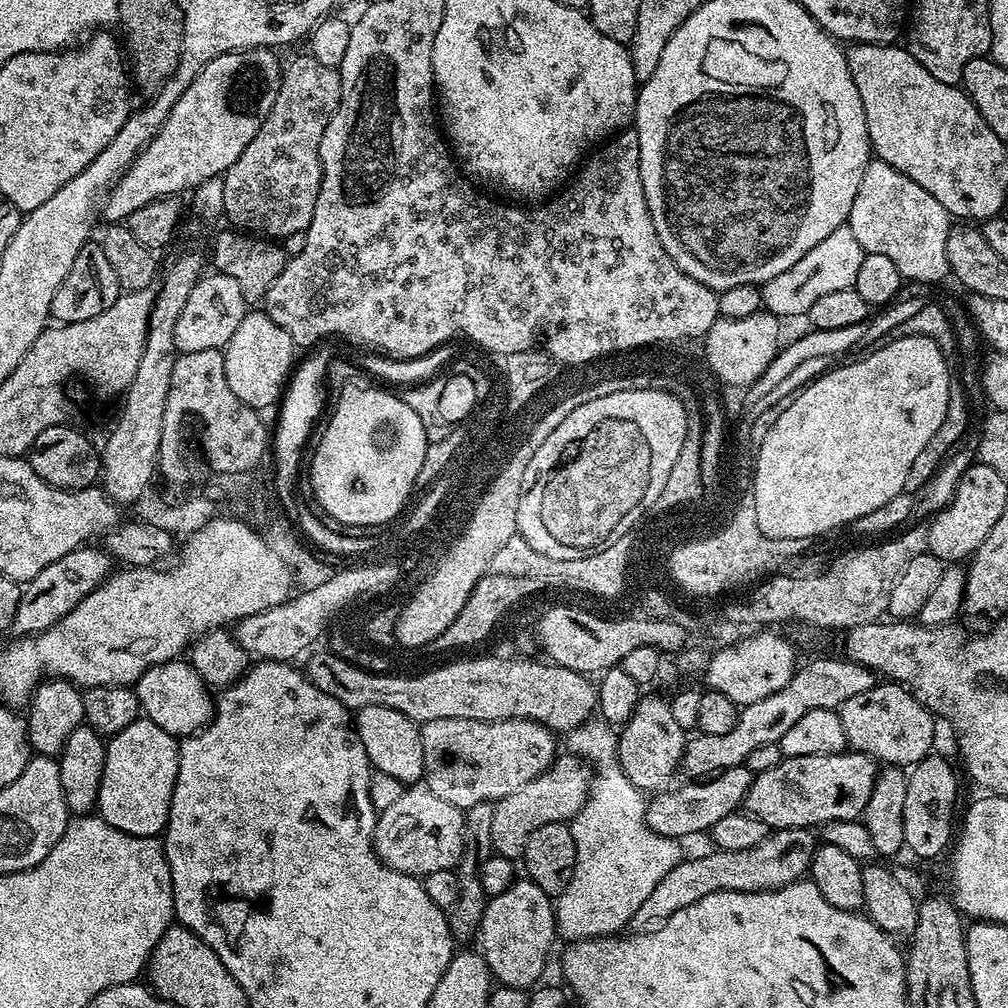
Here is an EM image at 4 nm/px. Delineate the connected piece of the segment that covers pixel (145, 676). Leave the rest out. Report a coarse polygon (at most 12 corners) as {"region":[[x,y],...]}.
{"region":[[187,659],[136,679],[143,715],[171,736],[212,719],[213,697]]}

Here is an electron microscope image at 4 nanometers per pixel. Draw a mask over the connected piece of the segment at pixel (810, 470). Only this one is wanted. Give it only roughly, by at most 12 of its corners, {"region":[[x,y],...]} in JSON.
{"region":[[896,336],[767,425],[772,539],[855,525],[906,489],[954,376]]}

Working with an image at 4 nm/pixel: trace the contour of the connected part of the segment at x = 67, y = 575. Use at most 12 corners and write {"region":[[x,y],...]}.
{"region":[[81,546],[23,585],[11,631],[50,630],[107,580],[114,561]]}

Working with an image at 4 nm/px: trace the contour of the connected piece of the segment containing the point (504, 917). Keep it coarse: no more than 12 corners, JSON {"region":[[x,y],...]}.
{"region":[[518,878],[485,903],[478,951],[531,989],[558,940],[553,901]]}

